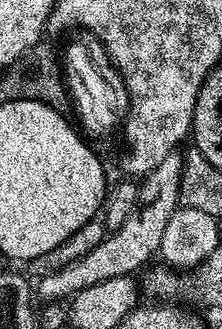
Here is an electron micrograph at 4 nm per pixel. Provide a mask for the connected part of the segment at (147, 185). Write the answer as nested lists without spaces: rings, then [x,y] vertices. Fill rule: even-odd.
[[[179,154],[166,157],[158,169],[143,176],[139,184],[140,200],[136,203],[135,211],[122,221],[120,228],[111,232],[105,243],[96,243],[81,259],[73,263],[64,263],[57,271],[48,271],[34,287],[35,294],[44,298],[45,304],[57,301],[71,300],[82,289],[90,289],[90,285],[98,285],[98,281],[110,281],[123,275],[132,277],[139,267],[147,268],[157,258],[162,245],[162,233],[170,217],[180,206],[180,182],[182,181],[183,158]],[[149,262],[149,263],[148,263]],[[148,263],[148,264],[147,264]]]

